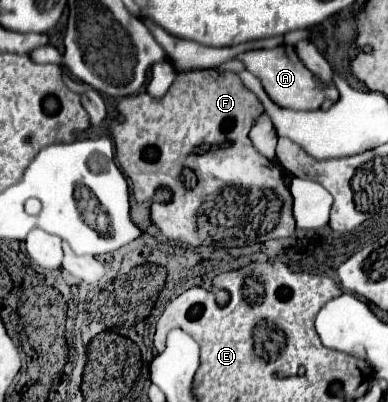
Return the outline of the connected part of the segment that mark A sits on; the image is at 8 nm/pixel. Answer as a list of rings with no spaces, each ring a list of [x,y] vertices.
[[[279,46],[273,50],[251,50],[239,56],[239,60],[247,66],[249,72],[255,72],[257,78],[261,78],[263,88],[267,90],[267,94],[271,96],[273,102],[277,102],[283,108],[293,108],[293,110],[315,110],[321,106],[321,102],[325,98],[329,100],[337,100],[337,88],[333,84],[323,86],[305,66],[303,62],[297,58],[297,54],[293,52],[291,46]]]

